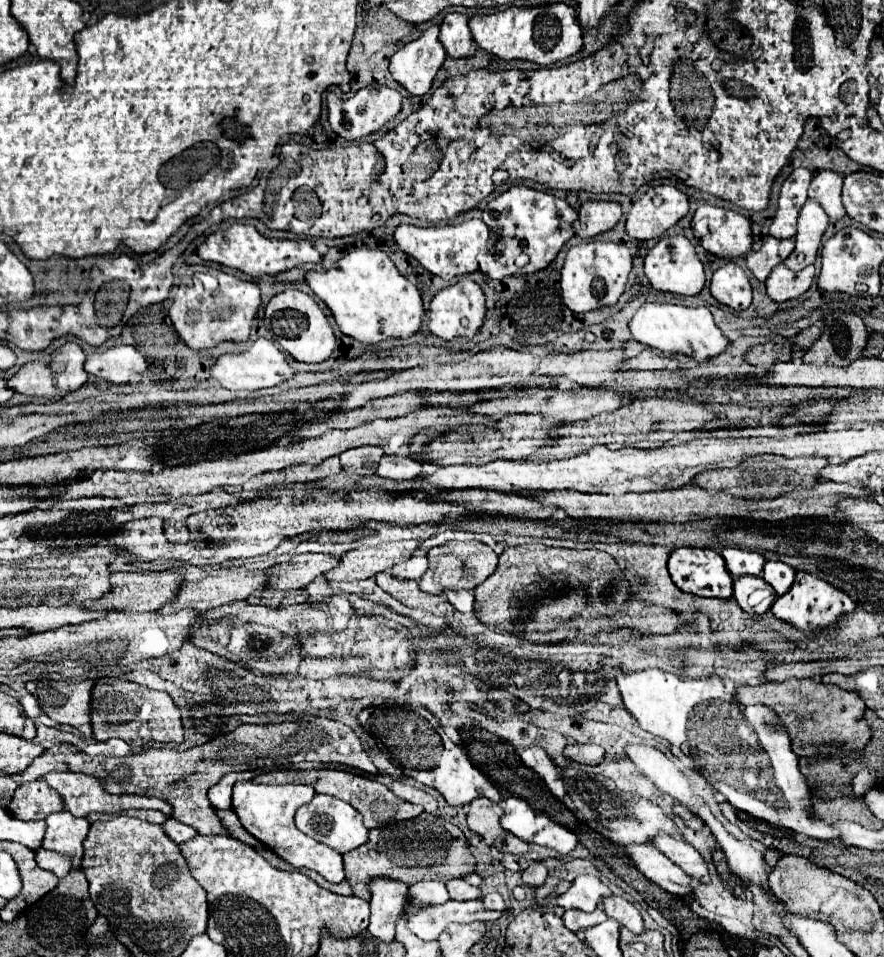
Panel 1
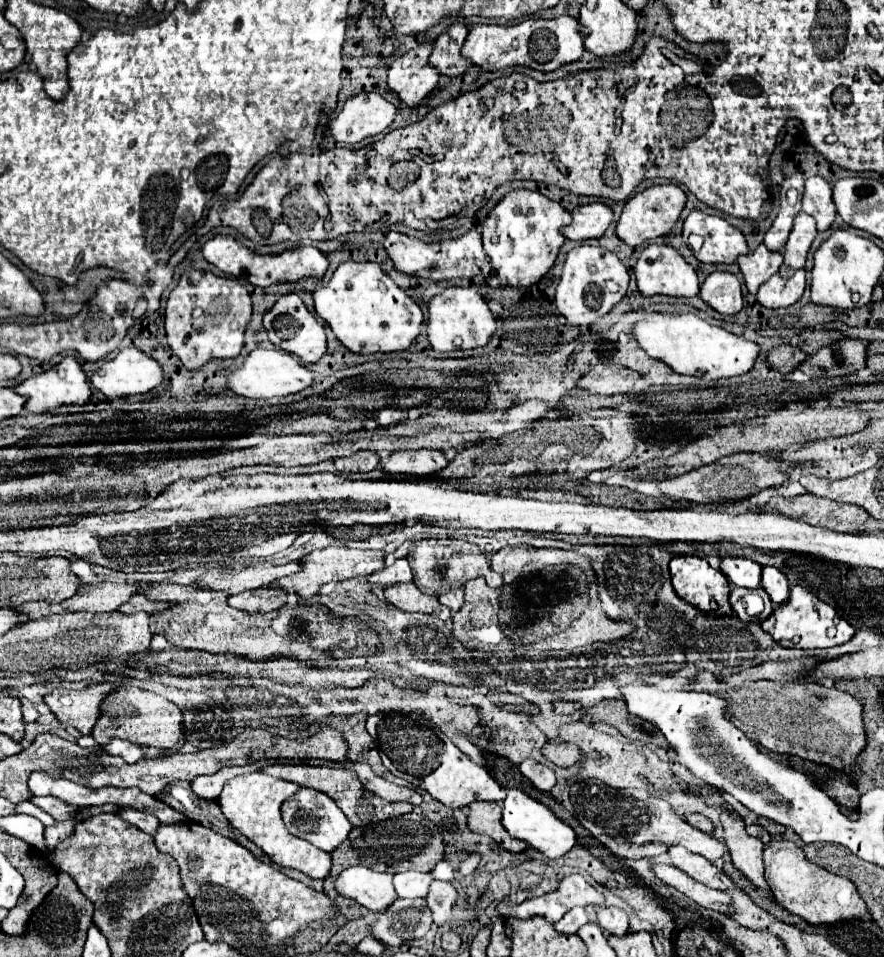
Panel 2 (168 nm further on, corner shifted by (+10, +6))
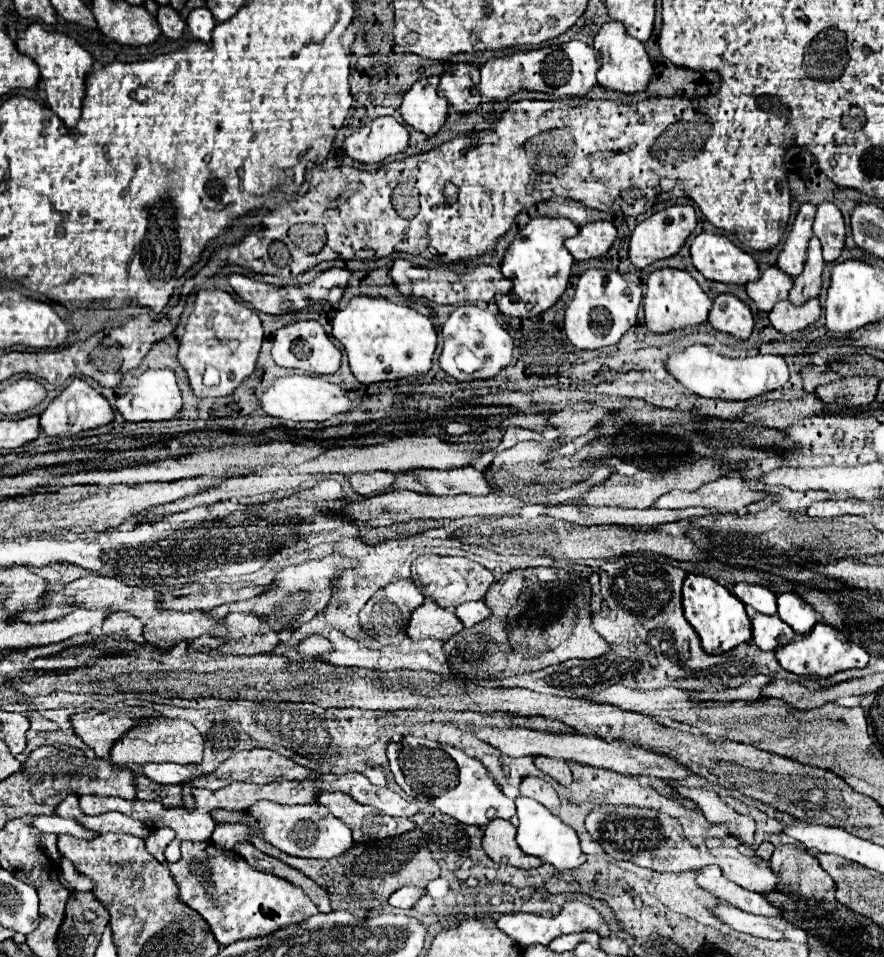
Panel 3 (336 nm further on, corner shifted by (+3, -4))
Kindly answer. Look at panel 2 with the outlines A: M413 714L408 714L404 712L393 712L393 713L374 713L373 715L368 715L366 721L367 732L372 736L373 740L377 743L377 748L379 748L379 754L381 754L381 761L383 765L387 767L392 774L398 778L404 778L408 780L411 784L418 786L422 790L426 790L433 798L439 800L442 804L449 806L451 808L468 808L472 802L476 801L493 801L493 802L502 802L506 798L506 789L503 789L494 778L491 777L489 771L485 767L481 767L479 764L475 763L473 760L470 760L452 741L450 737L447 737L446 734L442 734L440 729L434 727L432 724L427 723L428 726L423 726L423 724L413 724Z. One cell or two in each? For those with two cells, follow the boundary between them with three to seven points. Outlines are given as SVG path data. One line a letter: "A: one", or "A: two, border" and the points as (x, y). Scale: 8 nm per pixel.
A: one

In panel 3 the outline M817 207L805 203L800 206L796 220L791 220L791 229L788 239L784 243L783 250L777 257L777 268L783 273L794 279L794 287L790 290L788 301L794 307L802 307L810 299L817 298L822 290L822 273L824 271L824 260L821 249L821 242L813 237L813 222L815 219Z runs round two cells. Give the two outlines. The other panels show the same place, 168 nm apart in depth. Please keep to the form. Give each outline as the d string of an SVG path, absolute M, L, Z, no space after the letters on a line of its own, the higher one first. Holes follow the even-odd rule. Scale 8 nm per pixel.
M805 203L800 206L796 220L791 220L791 229L783 250L777 257L777 268L795 279L802 273L807 262L807 250L813 238L813 222L817 207Z
M813 237L810 239L804 270L794 279L794 287L790 290L788 301L794 307L802 307L805 302L820 294L824 264L821 242Z

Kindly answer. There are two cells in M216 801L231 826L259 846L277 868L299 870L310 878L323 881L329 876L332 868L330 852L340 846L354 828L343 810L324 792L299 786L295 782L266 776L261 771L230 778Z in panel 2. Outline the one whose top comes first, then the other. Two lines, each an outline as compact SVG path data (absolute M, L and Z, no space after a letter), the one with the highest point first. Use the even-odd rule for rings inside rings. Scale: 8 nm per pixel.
M257 771L230 778L216 801L231 826L259 846L259 849L269 856L268 858L277 868L299 870L310 878L325 881L332 868L331 853L324 852L303 838L293 836L283 821L281 812L283 802L301 788L302 786L295 782L266 776L261 771Z
M302 787L295 795L283 802L281 812L290 834L303 838L328 853L340 846L354 828L335 801L314 788Z

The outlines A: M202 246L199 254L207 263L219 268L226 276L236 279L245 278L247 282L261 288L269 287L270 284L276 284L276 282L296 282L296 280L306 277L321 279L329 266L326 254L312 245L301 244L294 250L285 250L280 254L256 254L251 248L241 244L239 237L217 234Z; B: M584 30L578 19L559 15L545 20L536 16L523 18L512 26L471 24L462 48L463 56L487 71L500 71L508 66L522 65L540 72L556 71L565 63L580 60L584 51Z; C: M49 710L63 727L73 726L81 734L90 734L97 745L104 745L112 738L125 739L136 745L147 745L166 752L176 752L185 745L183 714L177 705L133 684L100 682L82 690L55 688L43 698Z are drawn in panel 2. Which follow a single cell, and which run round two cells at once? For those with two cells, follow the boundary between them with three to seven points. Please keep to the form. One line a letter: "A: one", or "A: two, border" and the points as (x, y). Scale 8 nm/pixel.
A: one
B: one
C: two, border (116, 687), (99, 703), (99, 715), (90, 734)

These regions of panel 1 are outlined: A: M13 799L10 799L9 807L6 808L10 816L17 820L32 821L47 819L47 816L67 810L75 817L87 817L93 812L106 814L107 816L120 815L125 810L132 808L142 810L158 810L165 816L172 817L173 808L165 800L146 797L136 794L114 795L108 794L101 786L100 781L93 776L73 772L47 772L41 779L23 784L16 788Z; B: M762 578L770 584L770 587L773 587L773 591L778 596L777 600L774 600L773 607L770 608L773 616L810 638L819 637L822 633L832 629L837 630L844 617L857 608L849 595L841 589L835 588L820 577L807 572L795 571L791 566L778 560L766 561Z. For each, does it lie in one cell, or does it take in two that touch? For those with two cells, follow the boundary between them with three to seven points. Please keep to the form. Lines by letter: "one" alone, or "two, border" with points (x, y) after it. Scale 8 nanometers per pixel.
A: two, border (40, 779), (58, 794), (62, 799), (64, 808)
B: two, border (796, 571), (792, 584), (778, 597)

